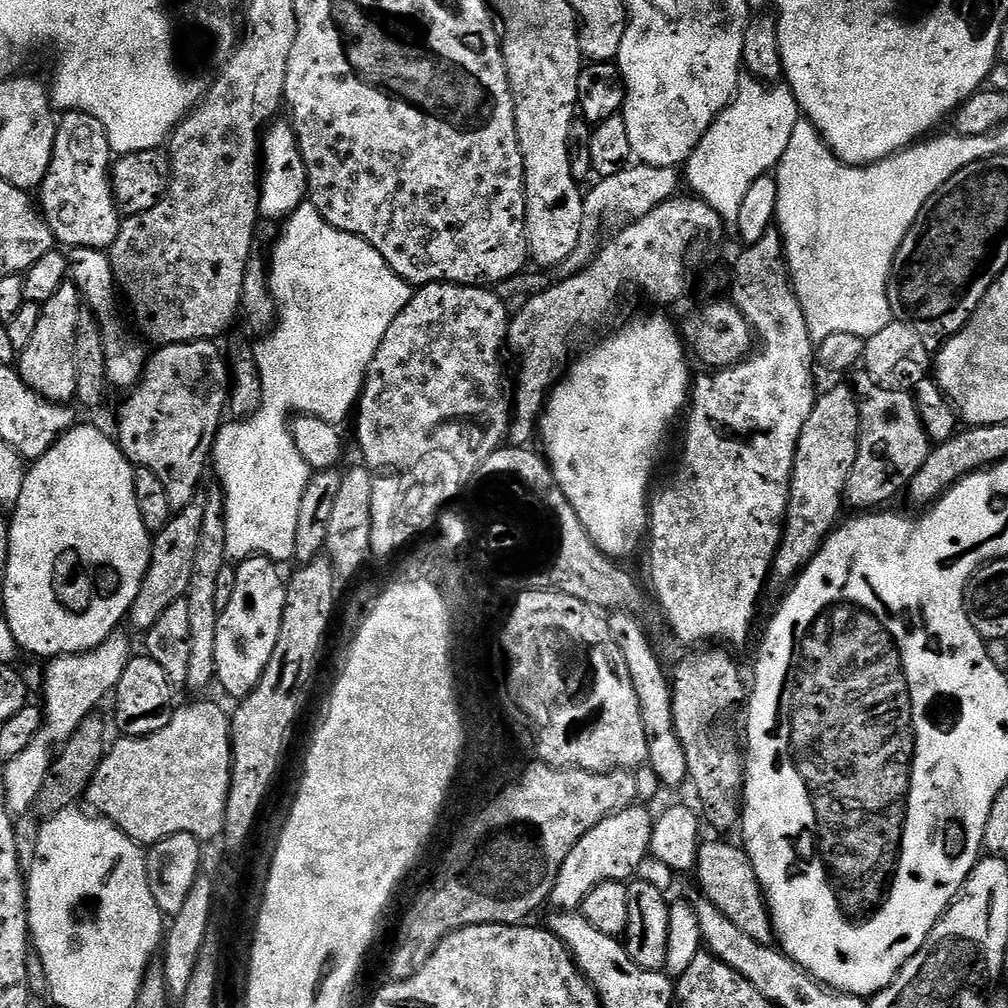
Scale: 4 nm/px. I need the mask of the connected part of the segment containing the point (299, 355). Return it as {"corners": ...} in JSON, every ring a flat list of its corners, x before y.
{"corners":[[310,202,299,204,293,210,291,216,283,221,282,227,284,229,281,230,280,237,277,238,276,245,272,248,272,273,268,276,268,270,264,266,264,260,260,257,260,254,252,255,246,262,246,278,242,282,242,298,240,299,242,324,244,320,244,328,252,336,266,335,274,324,276,308,280,311,280,321,277,322,276,329,257,348,254,348,256,365,260,371,262,390,264,391,262,406,248,420,236,420,235,422,225,423,221,427,220,433,216,436,216,445,212,447,210,457,214,468,216,464,216,472,220,475,218,484,224,493,226,554,229,561,232,562,249,560,252,556,266,556,269,560,277,562,283,562,283,560,291,561,293,559,294,530,298,530,298,506,302,506,302,494,306,490,310,479,310,469,295,445,295,438,292,436,290,417,288,418,288,415,294,412,293,414,297,417,313,416,335,426,342,425,341,423,348,415,349,419,357,407,360,393,364,391,364,379,368,376,370,362,374,362,374,354,378,354,378,346,382,346,382,338,386,338,386,330,390,330,390,322,394,322,394,318,398,318,398,314,402,314,402,310,411,302,414,295,413,285,407,284,401,276,394,274,394,270,390,270,390,266,384,261,382,254,378,254,378,250,374,250,374,246,370,246,365,240,358,238,354,234,346,234,342,230,330,226,330,222,326,222,326,218,322,218,322,214,318,214,318,210]]}

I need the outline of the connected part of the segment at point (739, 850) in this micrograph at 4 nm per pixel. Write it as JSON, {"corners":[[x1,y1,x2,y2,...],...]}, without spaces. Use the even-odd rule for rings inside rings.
{"corners":[[705,839,700,846,696,859,694,876,700,879,703,899,709,900,742,934,754,938,754,942,771,945,774,940,772,931,772,916,768,913,768,901,764,899,764,891,760,885,760,874,757,865,750,862,747,852,739,843,727,844,727,839]]}

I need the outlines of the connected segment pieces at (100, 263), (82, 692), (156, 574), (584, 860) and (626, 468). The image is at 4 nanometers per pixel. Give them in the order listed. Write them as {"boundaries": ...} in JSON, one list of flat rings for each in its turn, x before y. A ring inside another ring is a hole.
{"boundaries":[[[73,248,69,251,68,267,71,281,79,289,81,299,92,312,103,338,103,350,106,354,107,383,114,389,131,390,140,383,140,375,147,364,147,351,132,342,114,310,116,296,118,300,118,285,113,278,111,257,105,252,88,248]],[[117,630,89,652,81,652,74,656,57,656,47,661,48,668,43,669,42,683,44,724,30,742,30,746,26,746,26,750,22,750,18,758,14,758,2,768,4,771,2,786,6,790,9,812,28,814,37,807,40,791,46,782,46,774,52,770,54,749,61,742,67,742,83,720,93,715,99,709,96,707,107,696,109,699,115,693,118,678,122,678,122,670,126,670,133,655,131,638,124,633,124,630]],[[207,491,197,492,196,497,186,506,186,510,175,513,166,530,155,533,152,536,152,553,146,574,142,578,142,586,138,590,138,598,134,598,132,608,129,610,126,620,130,625,147,633,149,628,174,606,174,602,185,599,188,595,190,577,194,571,194,558,198,554,198,541,202,535,202,517,206,514]],[[633,806,624,808,621,812,614,812,602,822,598,822,598,826,594,826,594,830,587,832,585,836,578,842,578,846,574,846,574,850,570,850,570,854,566,858,566,862,562,862,562,870,558,870,558,878,554,882,554,890,550,897,550,904,556,910,576,910,586,898,586,894,590,894,590,890,594,890,594,886,598,886,602,882,610,882,611,880,631,881,637,875,636,867,650,856,650,838,652,837,652,825,654,823,653,813,648,813,641,806]],[[640,316,629,324,624,324,613,336,606,340,600,340,593,346,590,352,584,352,571,361,566,375,557,383,549,396,547,405,542,413,542,432,544,428,544,440,548,443,548,454,546,461,551,469,552,477,556,481,562,494,569,500,570,506,578,514,582,526,587,530,590,538,600,548,600,551,609,558,618,556,632,556,636,551,641,551,642,541,646,536,648,527,648,510,650,507,650,489,652,484,652,471,660,460,660,451,668,440,668,431,672,423,681,419,686,405,690,399,690,375,688,376,688,360,686,345,681,333,664,316]]]}

